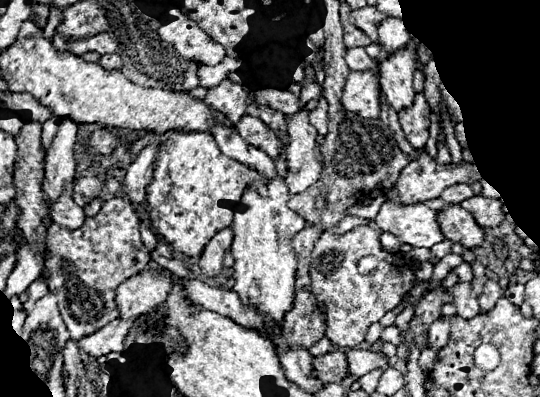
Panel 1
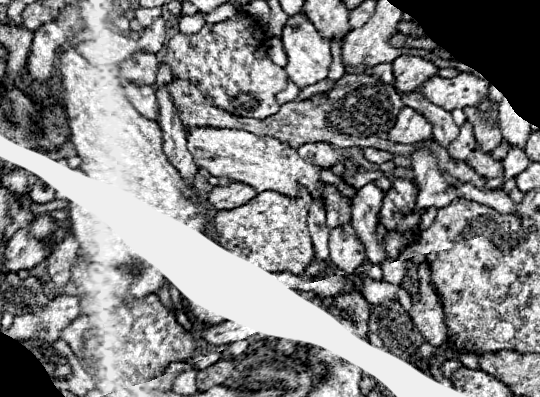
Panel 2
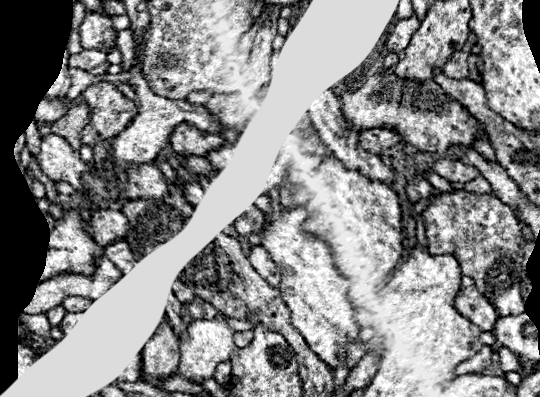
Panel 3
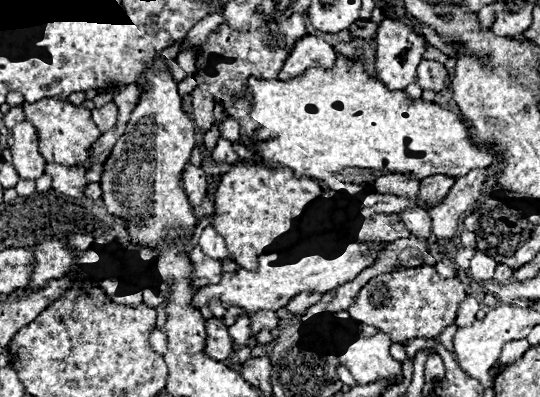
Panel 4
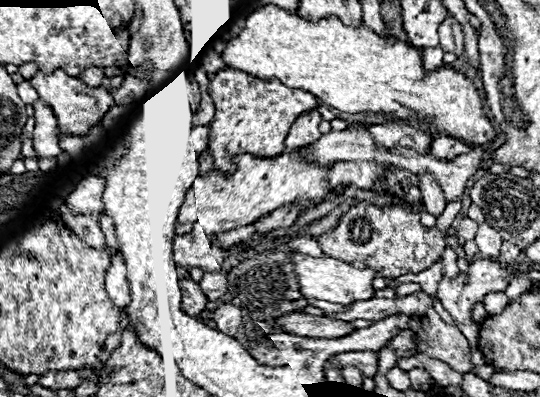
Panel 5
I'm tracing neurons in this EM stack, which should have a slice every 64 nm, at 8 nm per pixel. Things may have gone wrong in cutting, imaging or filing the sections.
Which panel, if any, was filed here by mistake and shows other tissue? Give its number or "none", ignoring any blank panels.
none

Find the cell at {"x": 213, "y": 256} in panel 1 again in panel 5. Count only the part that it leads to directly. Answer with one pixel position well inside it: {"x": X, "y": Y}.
{"x": 307, "y": 130}

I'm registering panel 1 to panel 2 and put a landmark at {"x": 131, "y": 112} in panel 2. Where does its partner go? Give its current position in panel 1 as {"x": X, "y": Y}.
{"x": 272, "y": 365}

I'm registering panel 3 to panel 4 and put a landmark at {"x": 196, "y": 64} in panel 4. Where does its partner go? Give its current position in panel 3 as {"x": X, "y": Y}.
{"x": 482, "y": 196}

